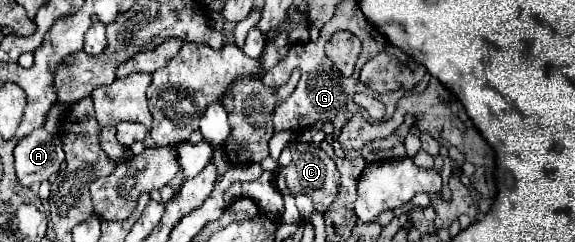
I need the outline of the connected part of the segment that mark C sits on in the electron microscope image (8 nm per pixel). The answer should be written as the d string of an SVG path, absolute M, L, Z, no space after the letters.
M291 143L291 153L293 153L291 165L279 167L275 173L277 189L281 193L291 193L291 195L305 193L313 199L315 211L325 213L339 193L339 171L335 163L329 159L329 155L321 147L315 147L309 143Z

